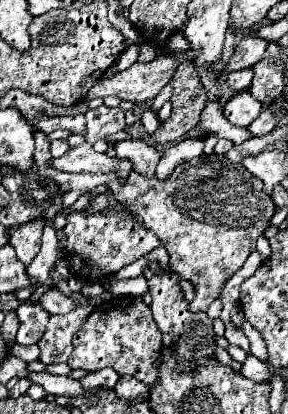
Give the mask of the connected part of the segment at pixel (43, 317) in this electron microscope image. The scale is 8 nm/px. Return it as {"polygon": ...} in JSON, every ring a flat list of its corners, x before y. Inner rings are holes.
{"polygon":[[24,301,18,307,18,319,20,319,20,329,16,335,16,343,34,345,42,339,50,315,42,309,40,303,30,305,28,301]]}

